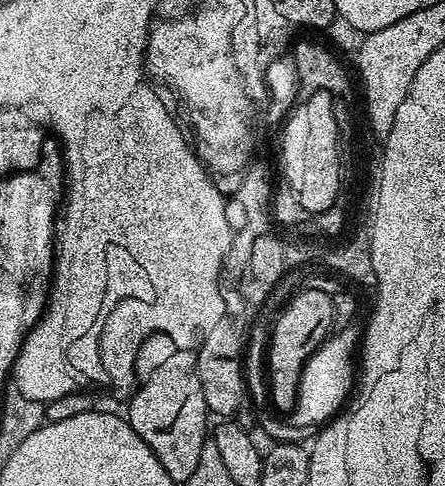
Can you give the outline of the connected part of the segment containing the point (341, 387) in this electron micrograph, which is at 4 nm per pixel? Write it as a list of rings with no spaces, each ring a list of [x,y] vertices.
[[[356,325],[340,327],[319,346],[302,370],[298,398],[289,421],[299,428],[318,427],[335,416],[346,403],[355,383],[355,357],[361,340]]]

